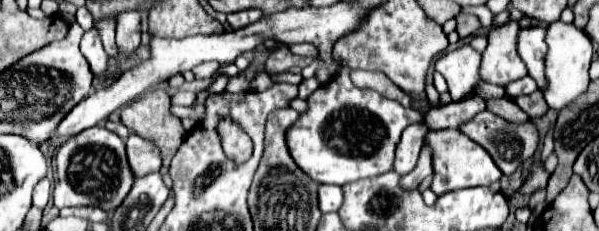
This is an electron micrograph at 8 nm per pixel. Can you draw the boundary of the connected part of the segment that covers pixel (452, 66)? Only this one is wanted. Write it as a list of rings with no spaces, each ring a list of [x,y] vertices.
[[[469,44],[443,54],[437,60],[435,70],[447,80],[453,100],[467,98],[475,92],[479,82],[483,82],[479,74],[479,52],[475,52]]]

